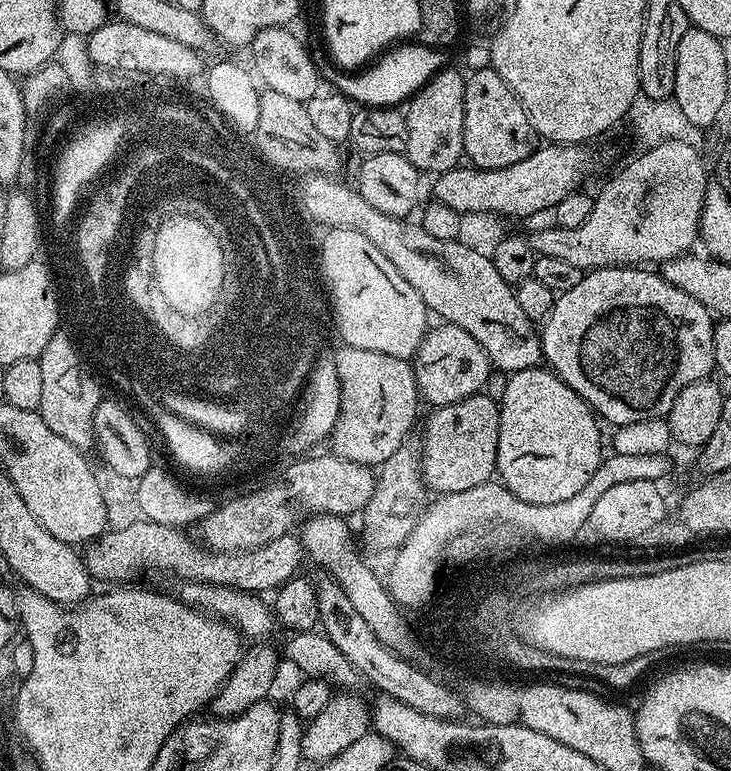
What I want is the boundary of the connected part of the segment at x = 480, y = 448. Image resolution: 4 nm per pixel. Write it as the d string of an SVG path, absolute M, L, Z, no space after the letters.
M487 394L467 396L462 402L433 407L422 435L422 475L436 494L474 490L497 475L500 406Z

